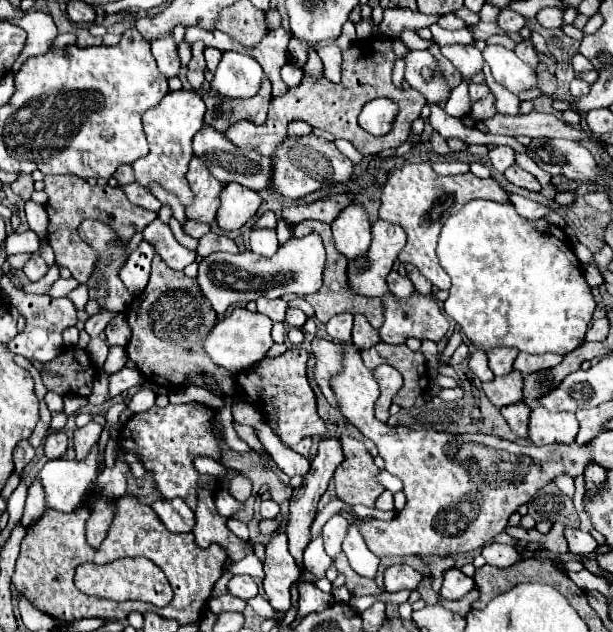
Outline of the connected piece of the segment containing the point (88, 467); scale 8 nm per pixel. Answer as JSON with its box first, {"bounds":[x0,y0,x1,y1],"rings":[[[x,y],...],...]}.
{"bounds":[39,448,97,510],"rings":[[[97,448],[81,462],[47,460],[39,476],[45,486],[45,502],[57,510],[73,510],[81,502],[81,492],[97,480]]]}

